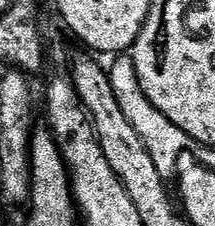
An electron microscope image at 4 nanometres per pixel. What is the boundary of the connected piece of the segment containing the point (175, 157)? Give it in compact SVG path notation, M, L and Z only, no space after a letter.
M118 55L108 69L110 84L117 97L117 103L121 112L128 119L129 124L137 131L137 136L145 144L145 148L157 171L164 180L171 180L176 177L177 165L182 161L181 156L191 146L191 141L180 127L173 125L169 118L163 114L148 100L148 96L141 90L140 80L137 78L135 59L132 55Z

